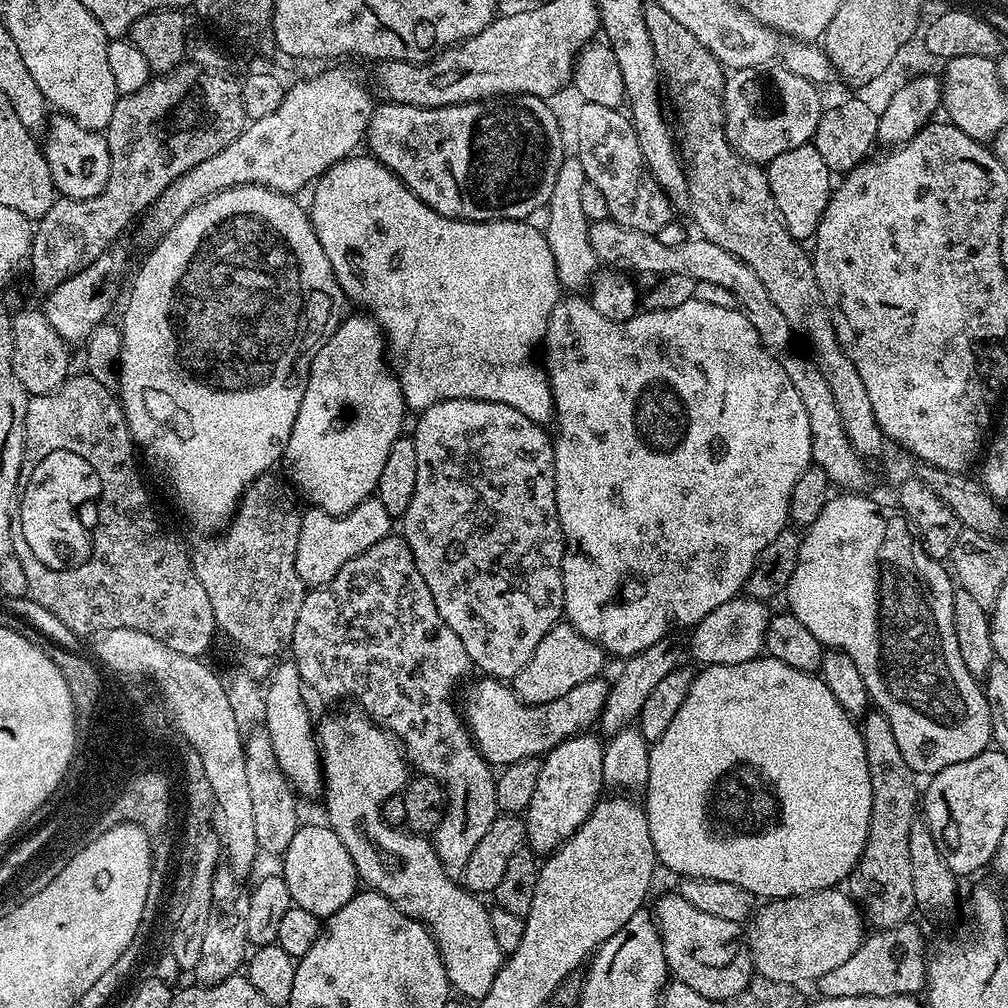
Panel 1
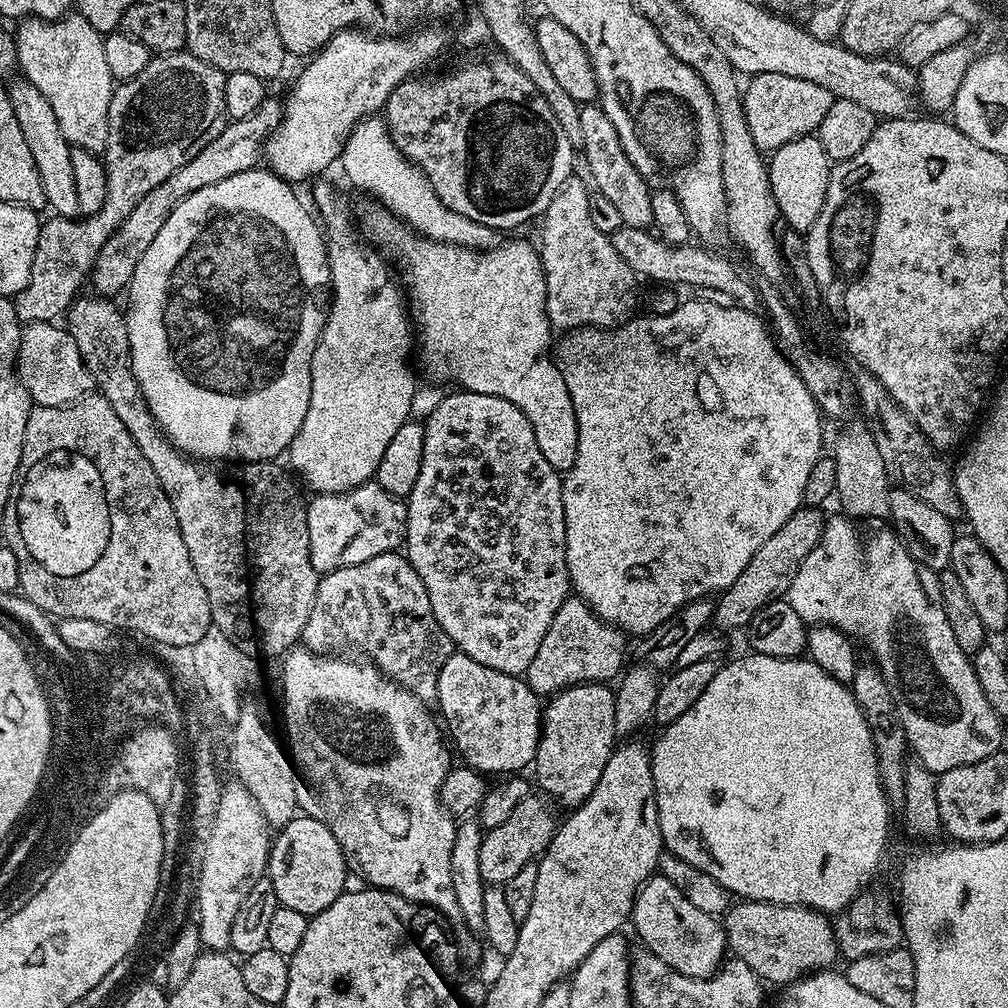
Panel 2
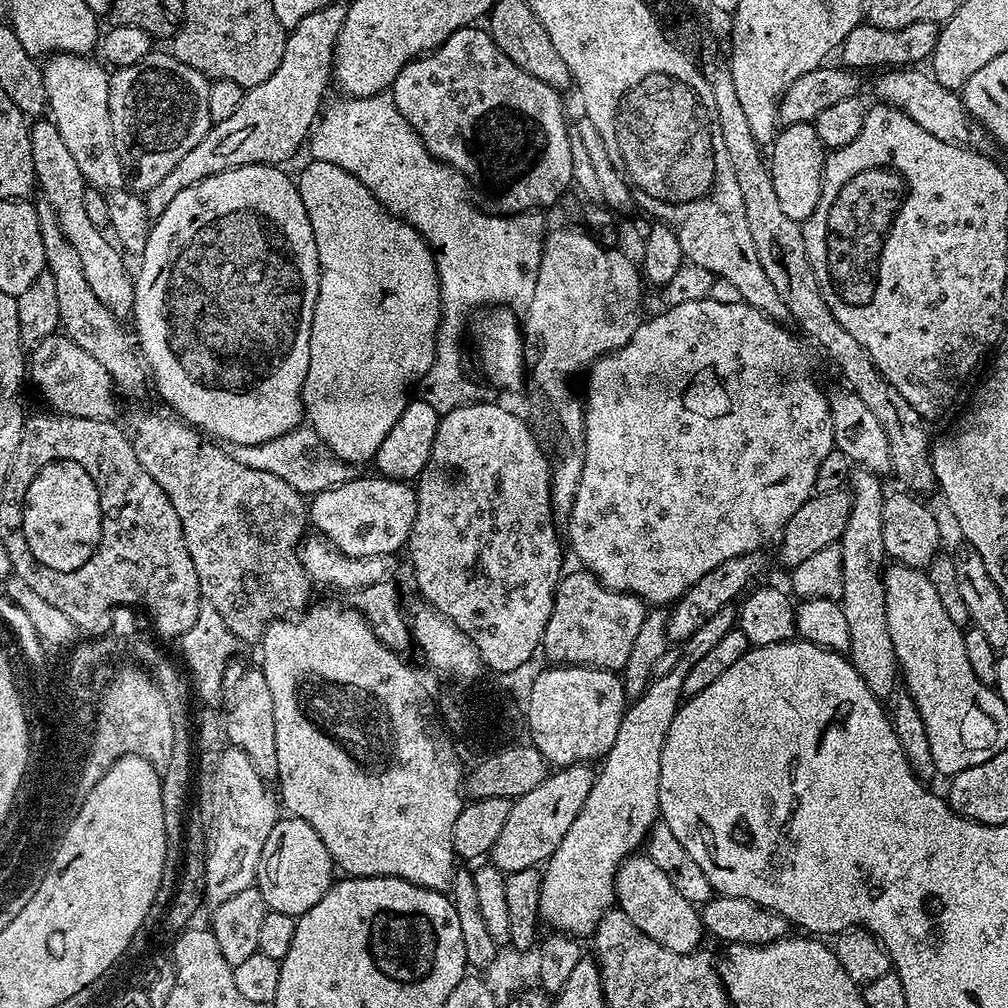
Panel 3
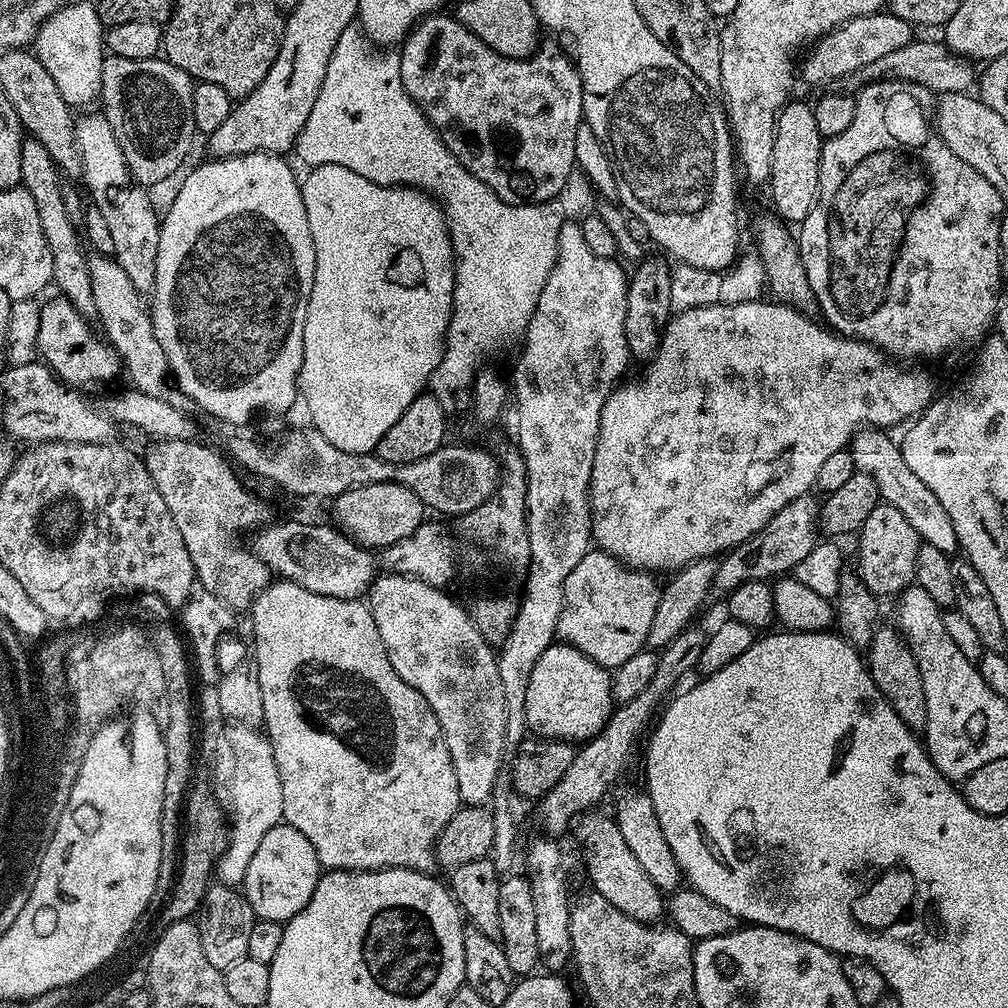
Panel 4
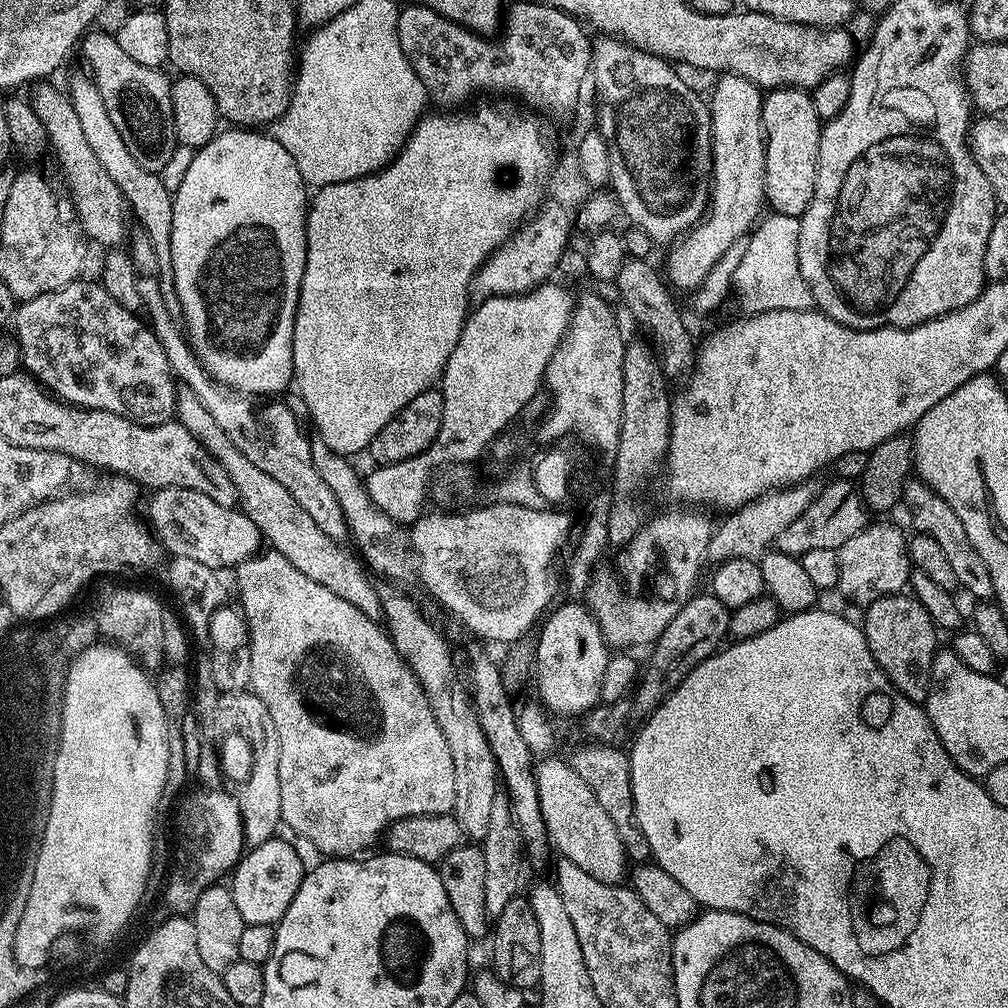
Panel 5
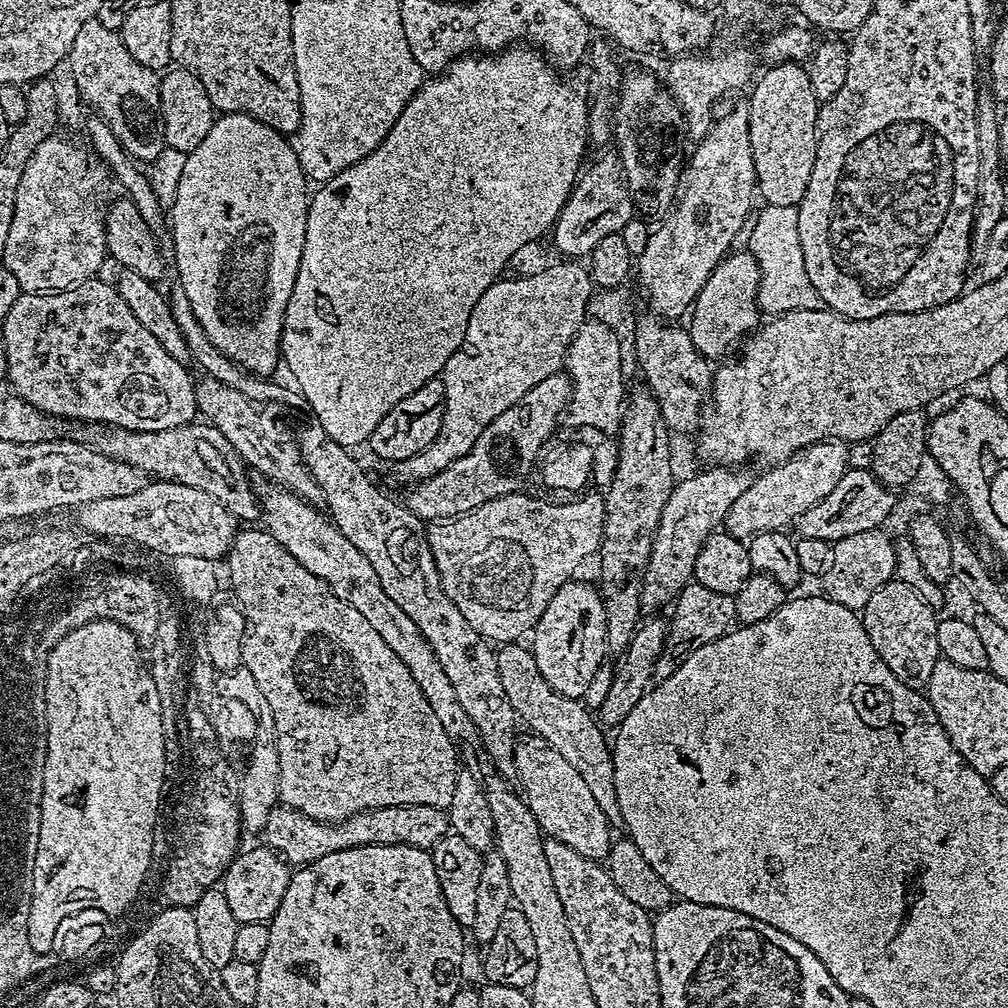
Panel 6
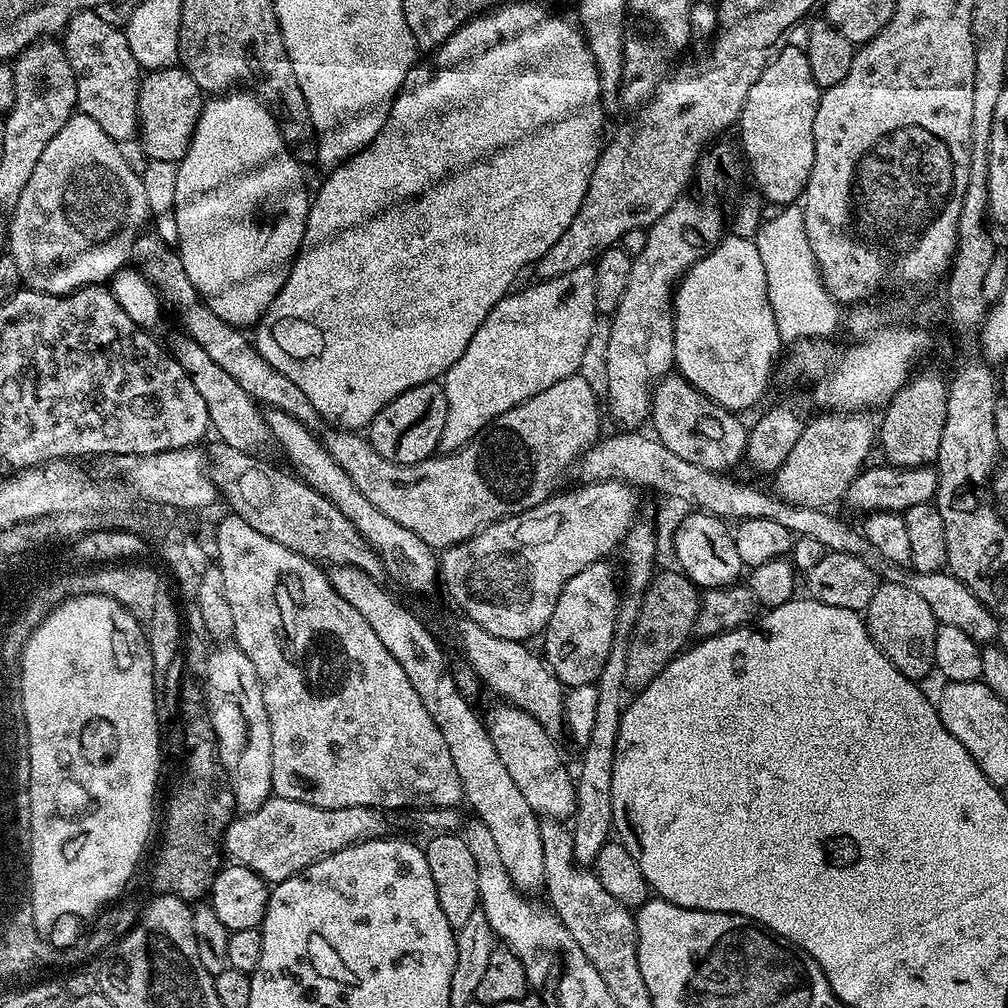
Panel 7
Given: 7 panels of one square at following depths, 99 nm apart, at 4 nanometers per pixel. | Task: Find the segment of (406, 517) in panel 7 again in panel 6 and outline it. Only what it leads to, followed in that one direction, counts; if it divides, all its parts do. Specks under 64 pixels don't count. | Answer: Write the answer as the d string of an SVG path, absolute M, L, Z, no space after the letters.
M563 371L538 382L538 386L534 386L534 390L510 406L510 410L498 414L498 418L494 418L494 422L482 430L478 442L474 442L472 449L458 458L458 462L415 485L409 491L412 492L408 496L409 510L420 520L447 522L457 516L468 515L491 500L517 495L523 489L520 487L527 482L532 467L537 467L541 459L540 451L551 438L560 415L563 412L565 415L571 399L572 381Z

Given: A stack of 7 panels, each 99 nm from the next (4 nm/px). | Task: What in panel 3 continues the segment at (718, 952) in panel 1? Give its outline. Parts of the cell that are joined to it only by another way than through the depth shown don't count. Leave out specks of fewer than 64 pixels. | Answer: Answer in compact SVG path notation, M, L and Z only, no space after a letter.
M643 855L629 856L616 871L615 903L638 931L674 954L697 951L701 947L700 939L706 936L697 905L686 902L686 898L674 890L670 878Z

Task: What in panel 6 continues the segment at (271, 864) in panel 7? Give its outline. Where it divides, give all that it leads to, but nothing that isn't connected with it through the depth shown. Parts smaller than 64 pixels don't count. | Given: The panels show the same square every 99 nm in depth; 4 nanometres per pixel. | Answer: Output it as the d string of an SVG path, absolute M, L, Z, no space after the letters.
M407 804L399 808L372 808L351 816L348 820L339 820L335 824L324 824L314 820L293 808L277 806L270 814L262 833L263 843L271 848L281 860L292 866L312 864L326 854L338 850L361 848L367 844L374 846L414 846L431 850L434 845L449 835L448 814L445 809L434 806L414 806Z

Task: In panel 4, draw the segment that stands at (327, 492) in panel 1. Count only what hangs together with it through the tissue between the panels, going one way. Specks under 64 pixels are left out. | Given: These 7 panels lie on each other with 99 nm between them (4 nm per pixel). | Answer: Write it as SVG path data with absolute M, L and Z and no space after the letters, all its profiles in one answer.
M318 166L307 174L308 177L303 177L300 193L302 202L306 206L306 218L310 222L316 265L314 266L314 286L310 290L310 302L306 306L304 357L298 377L298 388L302 393L302 404L304 400L309 414L312 415L311 427L320 431L327 442L336 446L338 450L348 451L350 454L375 453L378 442L382 442L382 434L386 434L386 430L390 430L390 426L394 426L394 422L402 418L410 402L414 402L422 395L428 387L430 374L434 374L437 366L442 362L444 339L452 317L452 295L456 277L452 243L448 237L448 227L440 205L431 196L419 192L417 188L382 186L342 166Z

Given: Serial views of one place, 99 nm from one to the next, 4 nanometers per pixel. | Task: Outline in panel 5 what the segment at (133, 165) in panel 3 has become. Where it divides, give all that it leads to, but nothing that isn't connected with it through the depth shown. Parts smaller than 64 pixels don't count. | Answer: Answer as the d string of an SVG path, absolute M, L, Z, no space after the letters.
M92 30L83 37L83 42L84 56L92 63L91 79L96 81L106 114L110 114L110 122L114 122L122 142L126 142L126 150L130 150L138 166L160 174L174 149L172 80L164 77L161 69L138 66L134 58L122 54L122 46L118 46L113 33Z

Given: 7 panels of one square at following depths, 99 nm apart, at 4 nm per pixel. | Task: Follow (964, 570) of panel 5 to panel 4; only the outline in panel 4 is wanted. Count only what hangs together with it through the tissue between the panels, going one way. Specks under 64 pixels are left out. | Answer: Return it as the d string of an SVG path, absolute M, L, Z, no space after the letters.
M863 427L855 436L852 437L850 451L854 462L856 463L857 472L870 474L880 491L881 501L898 510L918 530L921 541L928 543L930 546L938 546L938 550L949 554L955 553L960 548L958 534L954 534L954 522L950 522L950 514L946 514L946 506L934 498L930 491L930 486L906 466L906 458L902 458L902 450L899 443L894 439L891 440L889 433L882 428Z

